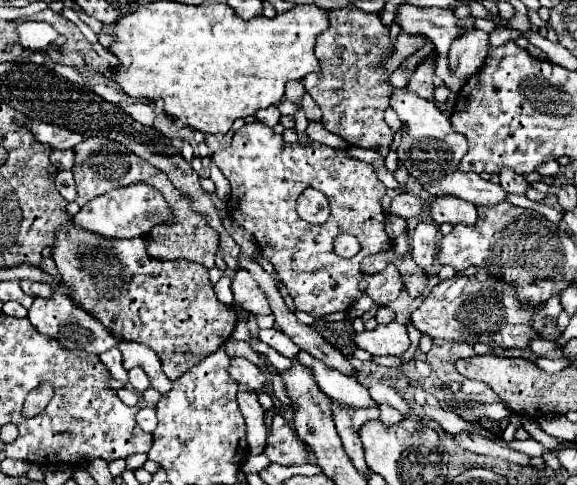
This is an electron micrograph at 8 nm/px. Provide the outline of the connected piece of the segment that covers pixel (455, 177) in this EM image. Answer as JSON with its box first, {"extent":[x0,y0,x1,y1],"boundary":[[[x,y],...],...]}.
{"extent":[423,173,505,205],"boundary":[[[449,173],[439,181],[433,181],[429,185],[423,185],[423,189],[433,195],[451,195],[459,197],[463,201],[469,201],[473,205],[495,205],[499,201],[505,201],[505,191],[501,185],[495,185],[491,181],[483,181],[475,173]]]}

